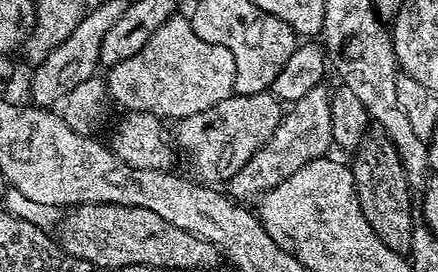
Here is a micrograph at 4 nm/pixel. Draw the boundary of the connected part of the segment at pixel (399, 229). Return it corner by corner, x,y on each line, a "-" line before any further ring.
369,133
363,139
354,153
351,155
350,169
354,176
354,184
358,192
358,200
370,228
382,240
382,244
391,245
395,236
400,235
403,231
411,229
411,221
408,222
408,210
412,200
408,181
405,180
405,174
401,168
400,156
396,148
383,133

